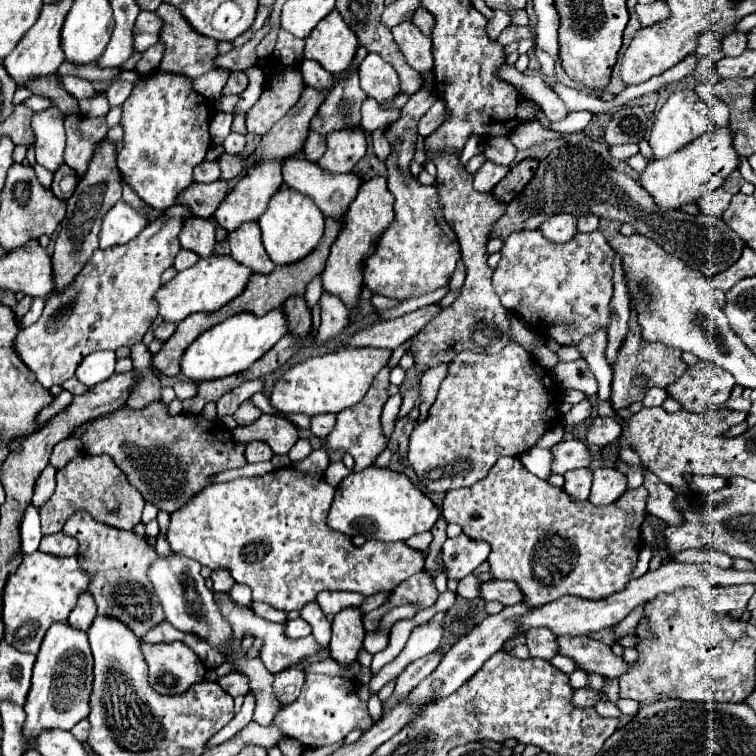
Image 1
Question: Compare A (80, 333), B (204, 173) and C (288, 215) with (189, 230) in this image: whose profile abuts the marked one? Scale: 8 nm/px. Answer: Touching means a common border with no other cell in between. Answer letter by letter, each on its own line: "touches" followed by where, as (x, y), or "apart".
A: touches (179, 230)
B: apart
C: apart

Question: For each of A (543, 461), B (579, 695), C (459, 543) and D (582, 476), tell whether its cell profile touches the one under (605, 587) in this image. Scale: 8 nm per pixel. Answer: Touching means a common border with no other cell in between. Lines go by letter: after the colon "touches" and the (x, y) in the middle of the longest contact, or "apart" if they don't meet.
A: touches (529, 470)
B: apart
C: touches (479, 540)
D: touches (572, 496)

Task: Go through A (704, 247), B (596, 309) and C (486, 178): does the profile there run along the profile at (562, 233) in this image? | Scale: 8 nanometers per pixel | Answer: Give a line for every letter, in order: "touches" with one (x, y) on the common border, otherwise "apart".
A: touches (556, 214)
B: touches (554, 242)
C: apart

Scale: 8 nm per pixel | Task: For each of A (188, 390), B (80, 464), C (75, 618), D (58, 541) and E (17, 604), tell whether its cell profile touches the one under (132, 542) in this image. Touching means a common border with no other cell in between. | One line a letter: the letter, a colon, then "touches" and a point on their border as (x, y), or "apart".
A: apart
B: touches (94, 518)
C: touches (94, 599)
D: touches (74, 539)
E: touches (83, 572)

